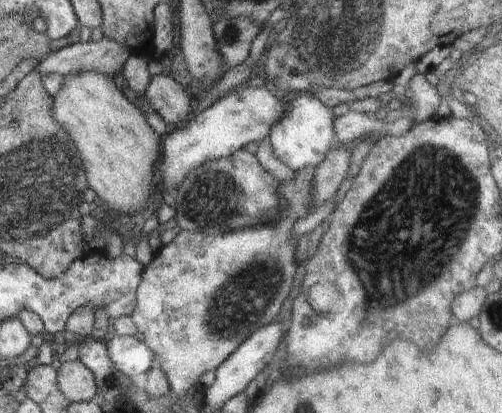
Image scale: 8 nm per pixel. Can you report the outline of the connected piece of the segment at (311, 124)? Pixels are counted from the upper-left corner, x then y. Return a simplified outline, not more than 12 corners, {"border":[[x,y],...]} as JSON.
{"border":[[306,91],[268,135],[293,171],[334,147],[336,109]]}

